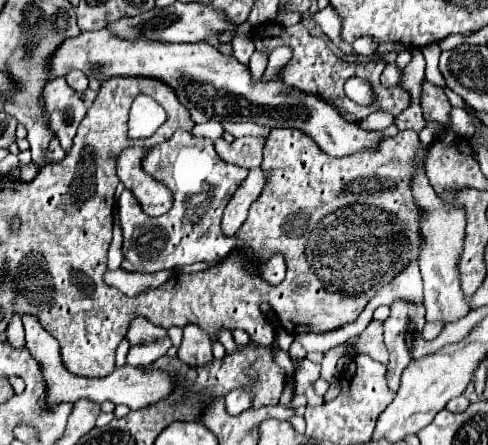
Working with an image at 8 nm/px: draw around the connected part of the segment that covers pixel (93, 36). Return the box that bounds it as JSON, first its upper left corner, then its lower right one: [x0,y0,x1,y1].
[52,30,399,156]

